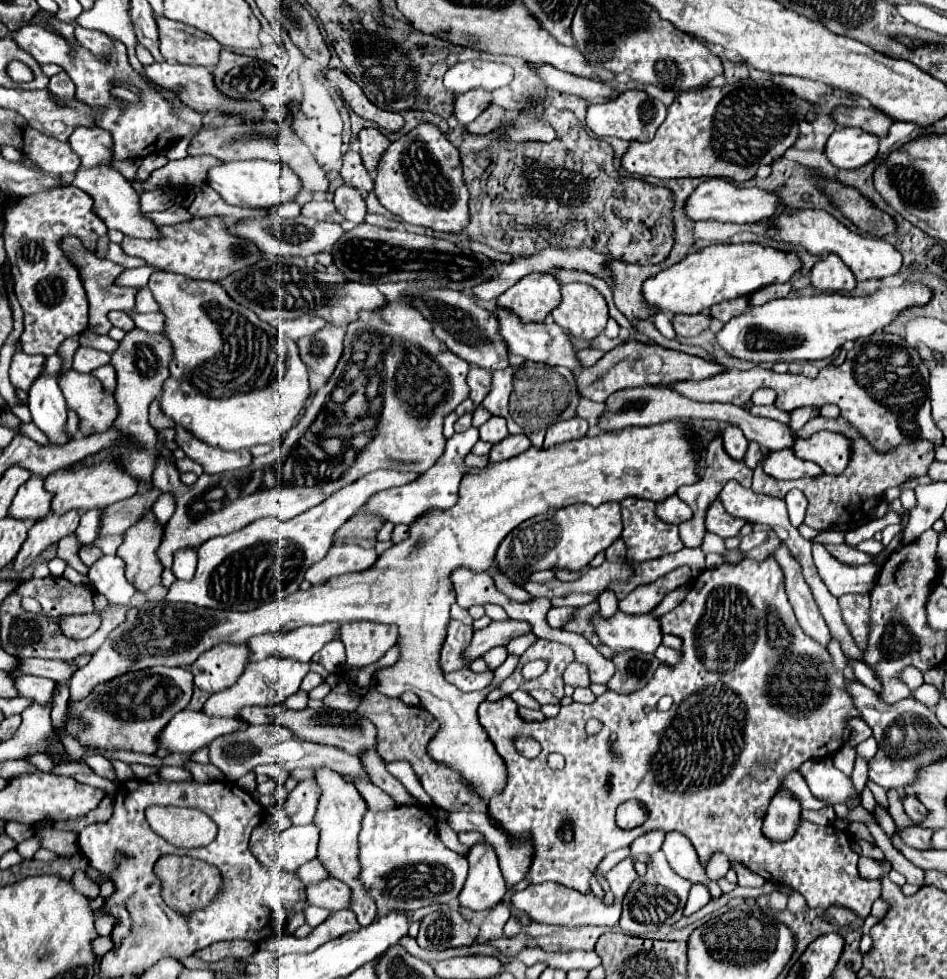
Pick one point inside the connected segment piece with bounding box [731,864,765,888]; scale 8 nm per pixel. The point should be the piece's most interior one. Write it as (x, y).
(746, 878)

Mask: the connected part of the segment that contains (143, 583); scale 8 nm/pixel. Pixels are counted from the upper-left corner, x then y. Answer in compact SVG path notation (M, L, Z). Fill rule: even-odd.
M149 512L143 520L139 520L123 534L125 542L117 550L117 554L125 562L125 576L129 584L133 584L143 594L151 586L161 582L163 566L155 556L155 550L161 542L161 534L163 526L159 526L155 522L153 512Z

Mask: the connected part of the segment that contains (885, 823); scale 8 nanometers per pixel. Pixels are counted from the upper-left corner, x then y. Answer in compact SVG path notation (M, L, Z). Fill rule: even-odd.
M876 803L874 815L886 835L889 836L889 838L892 838L896 831L896 826L888 810Z

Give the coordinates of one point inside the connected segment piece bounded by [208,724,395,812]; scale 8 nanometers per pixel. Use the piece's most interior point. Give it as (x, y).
(271, 743)

